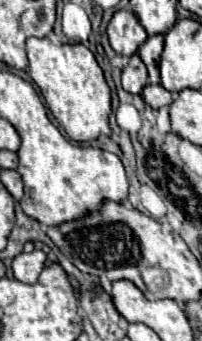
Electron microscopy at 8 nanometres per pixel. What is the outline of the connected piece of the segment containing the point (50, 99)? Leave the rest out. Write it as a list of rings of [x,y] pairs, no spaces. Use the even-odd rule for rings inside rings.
[[[30,37],[26,41],[28,51],[28,73],[32,81],[40,87],[48,109],[68,133],[70,139],[94,141],[98,137],[110,135],[110,113],[112,113],[112,97],[110,87],[104,79],[104,71],[96,63],[94,55],[84,45],[54,45],[48,37],[36,39]]]

